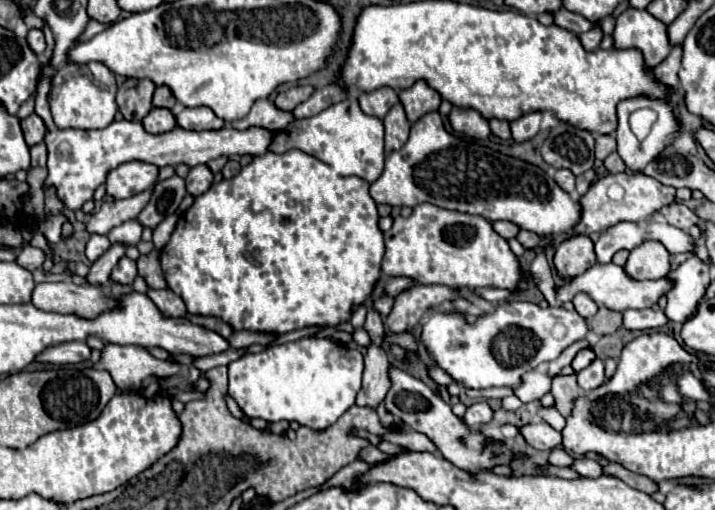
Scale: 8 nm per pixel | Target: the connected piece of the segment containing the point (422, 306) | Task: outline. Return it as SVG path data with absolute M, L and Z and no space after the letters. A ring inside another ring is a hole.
M414 286L394 298L394 308L386 316L386 328L404 332L414 326L430 306L442 306L456 298L454 288L448 286Z

